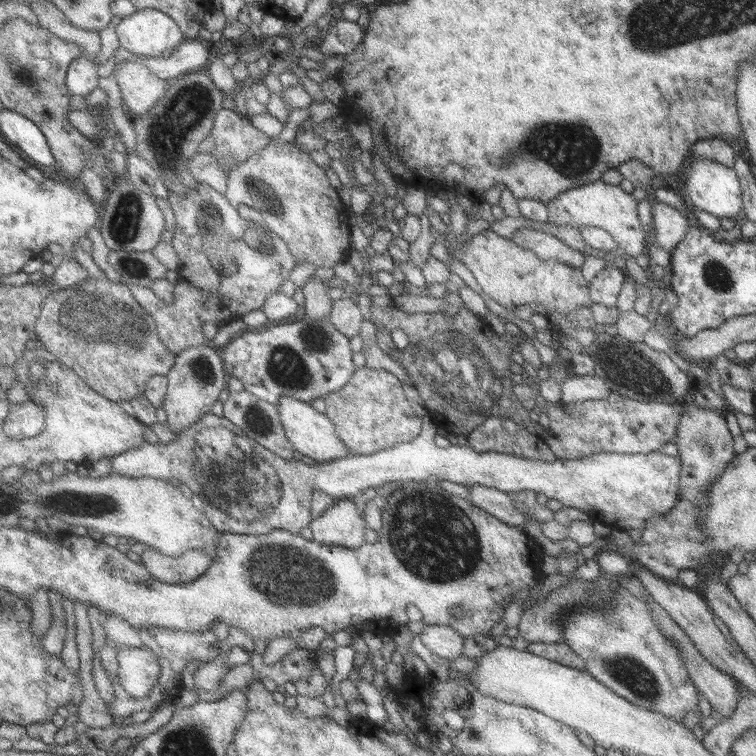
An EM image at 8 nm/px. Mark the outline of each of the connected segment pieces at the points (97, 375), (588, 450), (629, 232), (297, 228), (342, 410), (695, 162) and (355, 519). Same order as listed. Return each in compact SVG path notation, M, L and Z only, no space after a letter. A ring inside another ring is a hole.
M89 276L81 284L52 292L43 303L36 334L38 344L57 361L75 370L95 392L116 403L145 397L147 381L155 375L167 376L178 362L178 356L159 338L157 322L139 304L128 285L107 278L97 280Z
M615 392L603 399L585 399L574 403L546 403L537 394L532 396L535 400L535 408L541 408L541 412L549 419L547 431L549 435L543 438L544 443L557 459L569 460L593 453L617 453L617 454L643 454L657 451L661 444L671 442L675 438L681 403L670 405L663 402L641 402L633 400Z
M600 179L584 187L571 188L547 201L547 221L555 226L571 228L593 226L600 228L611 236L616 248L621 248L627 257L637 257L645 249L644 232L636 214L636 200L625 193L619 186L609 186Z
M271 141L264 150L237 165L228 177L225 196L235 207L247 204L262 212L269 228L286 242L296 259L296 265L311 263L315 270L321 269L328 274L337 262L345 260L349 252L348 210L339 202L335 190L325 178L325 172L319 166L315 166L311 162L310 154L302 152L294 142Z
M361 367L352 372L339 391L325 395L326 416L333 422L339 440L347 447L347 455L370 455L371 453L409 442L421 428L417 416L403 394L402 384L384 369Z
M693 158L690 166L685 170L682 181L687 194L687 205L689 209L697 208L703 210L715 218L730 218L739 222L739 212L741 210L740 185L736 178L736 173L732 168L722 166L714 160L705 158Z
M335 499L327 510L311 520L309 527L310 540L322 545L354 549L363 544L365 521L349 499Z

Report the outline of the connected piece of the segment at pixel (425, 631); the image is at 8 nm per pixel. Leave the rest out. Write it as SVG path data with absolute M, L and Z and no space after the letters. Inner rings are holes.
M425 625L418 636L421 644L439 658L453 663L462 657L465 638L449 626Z

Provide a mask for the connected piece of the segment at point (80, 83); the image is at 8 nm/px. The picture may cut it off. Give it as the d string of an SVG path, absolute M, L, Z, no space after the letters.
M81 55L71 63L66 85L72 94L87 96L99 86L99 70L93 60Z

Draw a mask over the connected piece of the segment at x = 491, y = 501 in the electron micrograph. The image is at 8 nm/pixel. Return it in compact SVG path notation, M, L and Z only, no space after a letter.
M465 484L467 499L471 505L483 509L487 514L494 516L499 522L510 527L523 528L529 517L513 507L512 501L505 492L493 488L485 488L479 484Z

